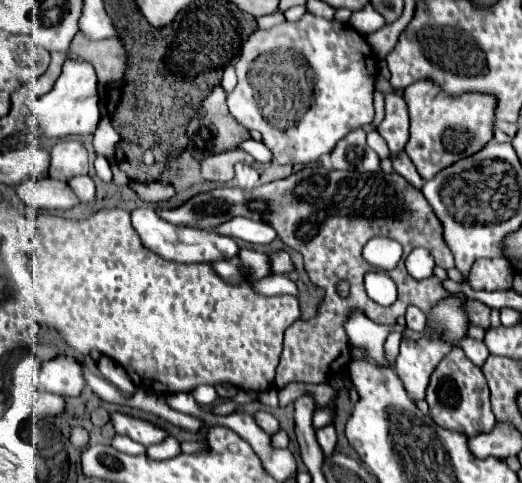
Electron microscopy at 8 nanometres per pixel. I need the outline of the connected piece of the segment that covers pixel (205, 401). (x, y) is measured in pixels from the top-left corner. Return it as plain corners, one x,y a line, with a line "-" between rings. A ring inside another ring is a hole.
200,385
196,391
192,391
192,397
198,405
214,405
218,401
218,393
212,385

